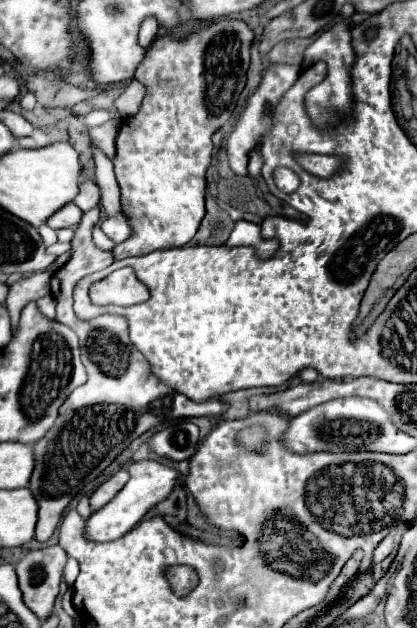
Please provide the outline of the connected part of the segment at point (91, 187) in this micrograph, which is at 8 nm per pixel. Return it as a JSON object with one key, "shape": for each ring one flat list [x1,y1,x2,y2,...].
{"shape":[[86,180,80,184,80,194,76,196,76,200,72,200,82,212,88,212,92,208,98,206,100,202,100,188,92,182,92,180]]}

